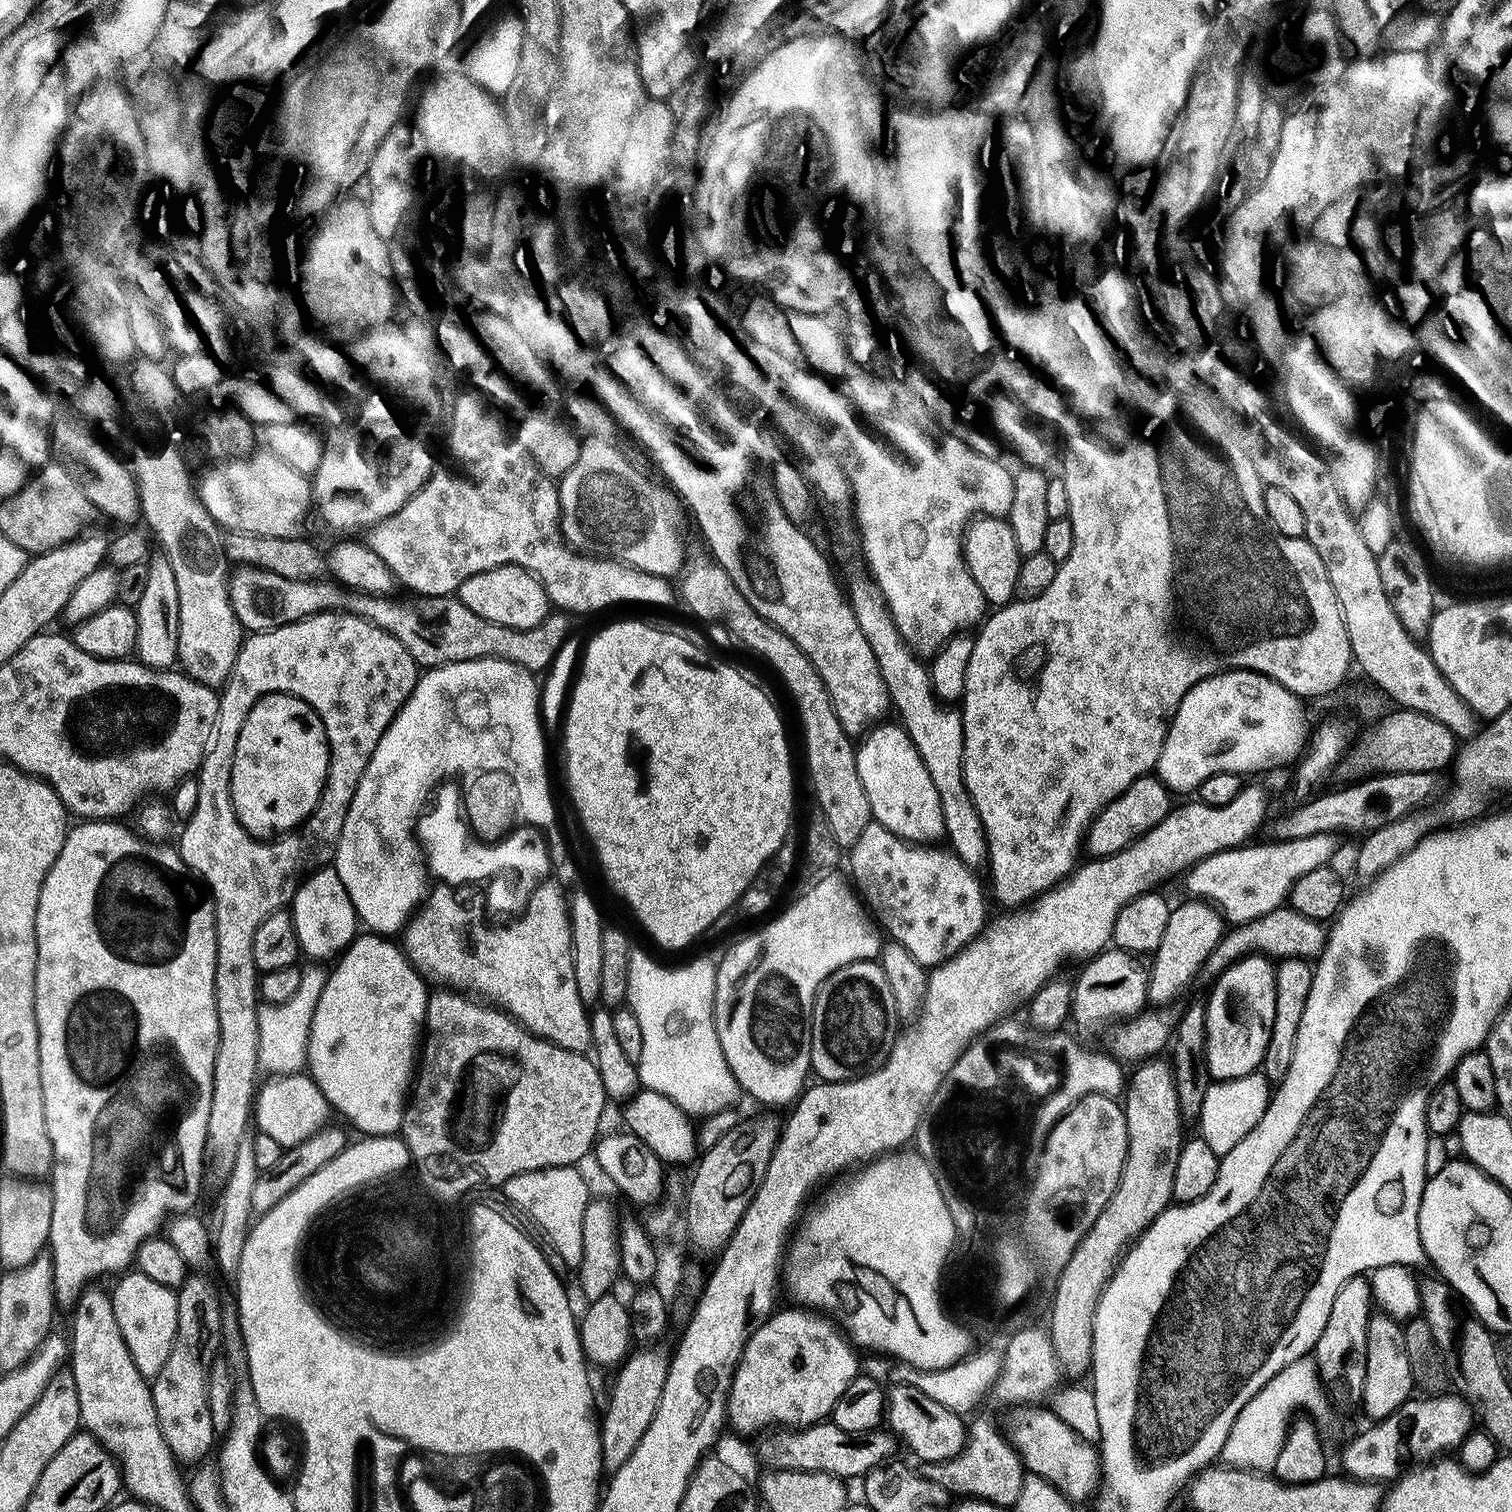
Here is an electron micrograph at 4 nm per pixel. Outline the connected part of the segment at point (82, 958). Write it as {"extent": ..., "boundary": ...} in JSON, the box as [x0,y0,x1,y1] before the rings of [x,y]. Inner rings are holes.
{"extent":[34,820,220,1306],"boundary":[[[84,820],[77,824],[80,824],[77,828],[67,829],[62,850],[42,882],[42,894],[38,898],[36,911],[34,1010],[38,1022],[38,1054],[46,1130],[50,1134],[56,1159],[50,1173],[53,1220],[48,1244],[53,1264],[55,1303],[60,1306],[75,1305],[80,1299],[80,1293],[89,1287],[90,1282],[99,1281],[96,1280],[99,1276],[108,1276],[111,1272],[123,1273],[135,1261],[138,1246],[142,1246],[142,1242],[149,1236],[157,1235],[169,1217],[173,1214],[188,1214],[195,1209],[192,1207],[200,1194],[200,1178],[206,1170],[214,1062],[220,1041],[218,1010],[214,998],[216,908],[205,885],[180,857],[179,851],[175,847],[167,848],[167,843],[153,842],[141,836],[139,831],[132,829],[131,832],[123,828],[120,822],[112,820]]]}

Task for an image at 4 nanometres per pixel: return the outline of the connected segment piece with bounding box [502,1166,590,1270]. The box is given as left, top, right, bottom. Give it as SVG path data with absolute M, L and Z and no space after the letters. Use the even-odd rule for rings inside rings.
M576 1166L570 1168L543 1168L526 1174L518 1174L502 1185L502 1192L508 1195L509 1202L517 1204L517 1209L527 1215L533 1224L541 1229L545 1241L552 1244L555 1250L558 1250L559 1256L566 1262L566 1266L570 1270L579 1269L582 1262L582 1218L586 1214L586 1206L590 1199L588 1184L584 1181L584 1176L579 1172L580 1170Z

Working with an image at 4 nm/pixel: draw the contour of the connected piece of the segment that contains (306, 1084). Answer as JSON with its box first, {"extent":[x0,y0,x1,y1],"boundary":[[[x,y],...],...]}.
{"extent":[254,1071,330,1149],"boundary":[[[303,1071],[292,1072],[288,1076],[272,1076],[259,1085],[254,1096],[254,1124],[261,1128],[281,1149],[293,1148],[310,1133],[325,1123],[330,1113],[328,1099]]]}

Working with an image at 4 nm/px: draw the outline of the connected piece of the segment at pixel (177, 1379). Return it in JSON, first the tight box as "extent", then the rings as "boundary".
{"extent":[151,1275,224,1466],"boundary":[[[189,1275],[176,1292],[178,1326],[174,1334],[174,1346],[170,1346],[170,1358],[166,1366],[151,1377],[154,1414],[158,1414],[158,1426],[166,1446],[184,1466],[196,1466],[217,1443],[218,1435],[212,1421],[212,1408],[208,1404],[208,1381],[212,1375],[212,1363],[222,1352],[224,1331],[220,1325],[224,1312],[216,1288],[204,1276]]]}

